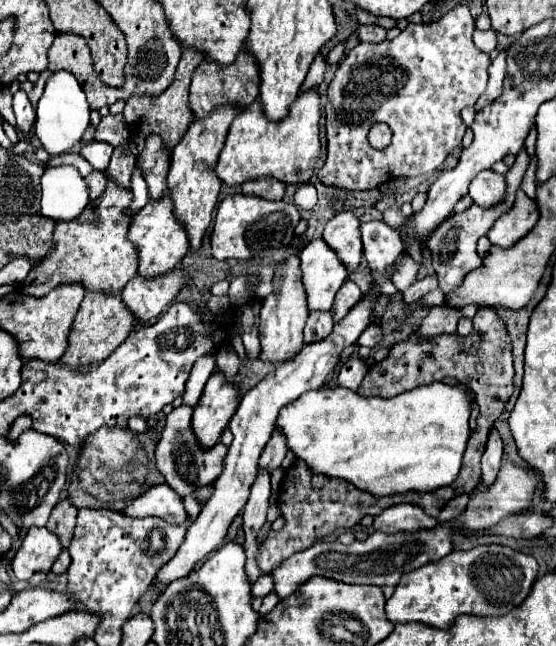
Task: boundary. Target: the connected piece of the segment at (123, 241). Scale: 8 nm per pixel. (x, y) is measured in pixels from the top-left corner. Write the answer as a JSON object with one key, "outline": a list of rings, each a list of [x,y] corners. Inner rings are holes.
{"outline":[[[105,173],[105,191],[99,199],[93,199],[87,203],[87,207],[83,209],[83,213],[73,219],[73,221],[57,221],[55,223],[55,231],[53,231],[53,249],[45,255],[45,259],[41,259],[41,263],[37,267],[33,267],[27,275],[27,279],[19,285],[19,291],[23,295],[47,295],[53,287],[57,287],[57,283],[65,283],[69,279],[111,279],[111,293],[117,293],[119,289],[123,289],[127,285],[129,279],[133,279],[137,275],[137,247],[135,243],[131,243],[127,239],[129,233],[129,223],[131,223],[131,215],[129,211],[129,203],[133,201],[133,191],[127,187],[121,187],[119,183],[115,183],[107,173]]]}

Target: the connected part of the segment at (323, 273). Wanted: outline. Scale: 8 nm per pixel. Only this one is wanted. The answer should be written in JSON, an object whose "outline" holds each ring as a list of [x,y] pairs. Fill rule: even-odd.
{"outline":[[[323,239],[309,241],[299,257],[309,309],[329,311],[335,293],[347,281],[347,265]]]}

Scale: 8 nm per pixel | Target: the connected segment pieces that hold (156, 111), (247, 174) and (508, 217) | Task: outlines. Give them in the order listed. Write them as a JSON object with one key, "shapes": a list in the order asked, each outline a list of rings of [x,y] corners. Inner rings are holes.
{"shapes":[[[[183,47],[183,55],[181,55],[181,61],[177,65],[175,79],[163,93],[129,97],[127,103],[125,103],[125,111],[123,111],[129,129],[135,129],[143,137],[147,137],[149,133],[157,133],[157,135],[163,137],[167,149],[173,149],[179,143],[179,139],[185,133],[185,129],[189,127],[189,123],[195,119],[193,111],[189,107],[189,85],[191,85],[191,75],[193,75],[195,67],[203,59],[205,59],[205,55],[201,51],[195,51],[193,47]]],[[[319,87],[299,93],[299,97],[291,103],[289,113],[275,123],[265,117],[263,103],[259,99],[253,101],[231,123],[225,147],[215,167],[219,179],[223,179],[223,183],[227,185],[241,185],[247,179],[273,175],[283,183],[307,183],[321,155],[319,121],[321,121]]],[[[519,189],[513,207],[495,221],[487,237],[497,247],[511,247],[513,243],[517,243],[517,239],[525,237],[537,221],[539,221],[539,209],[535,199],[527,197]]]]}

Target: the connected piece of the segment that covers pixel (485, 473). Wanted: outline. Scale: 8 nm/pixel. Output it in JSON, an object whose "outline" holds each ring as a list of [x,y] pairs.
{"outline":[[[493,427],[489,433],[489,439],[487,439],[483,459],[481,459],[481,477],[489,479],[489,483],[497,477],[501,455],[503,455],[503,441],[501,441],[499,431]]]}

